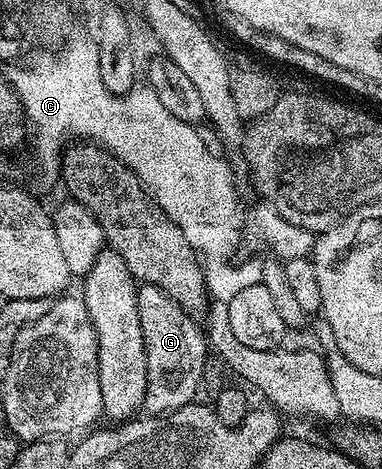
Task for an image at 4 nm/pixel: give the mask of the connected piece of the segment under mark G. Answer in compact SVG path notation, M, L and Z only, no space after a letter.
M142 284L138 289L140 330L144 330L144 350L148 362L145 411L150 414L171 412L195 403L202 375L206 372L207 333L203 325L185 312L160 286Z

